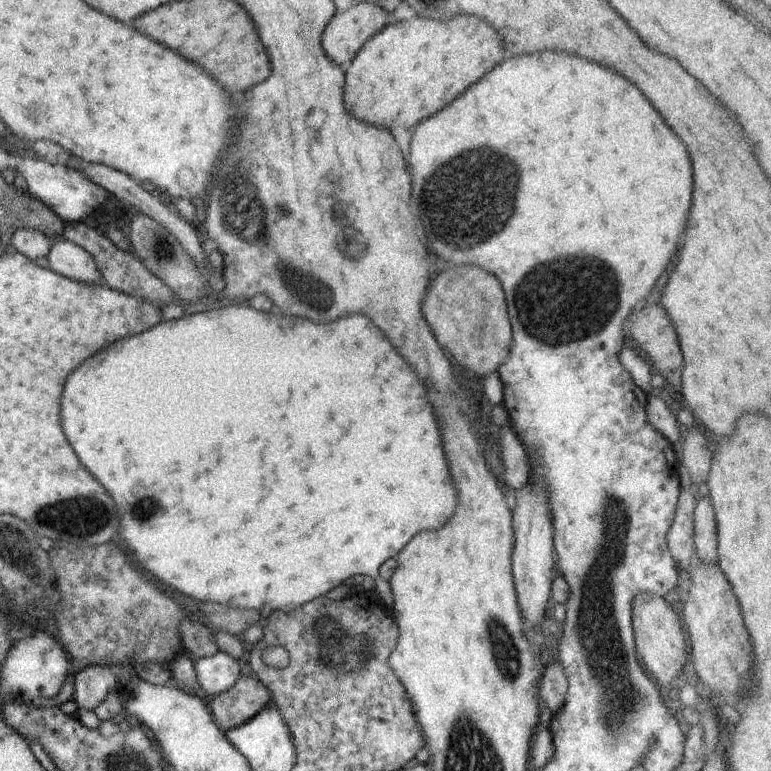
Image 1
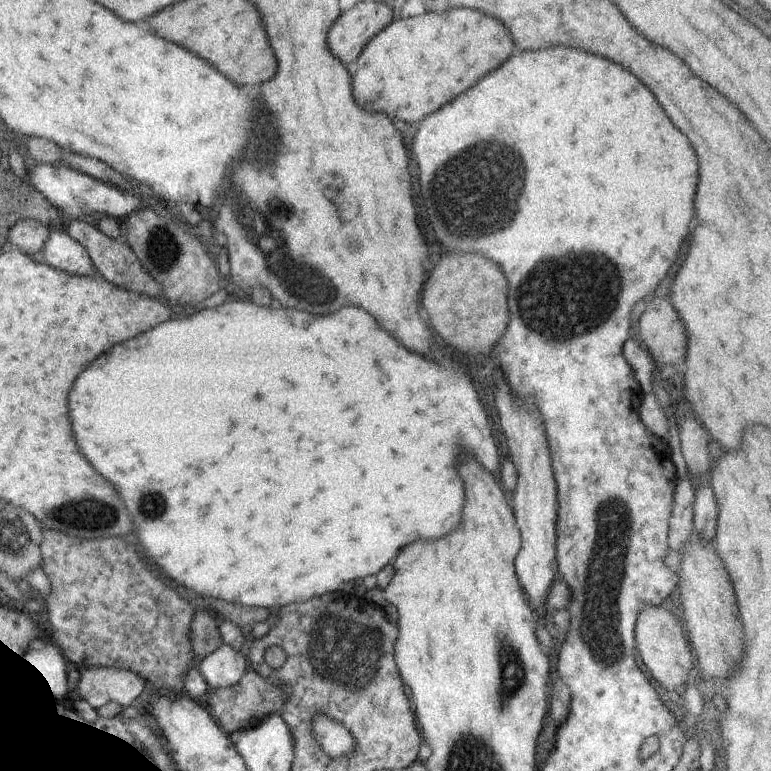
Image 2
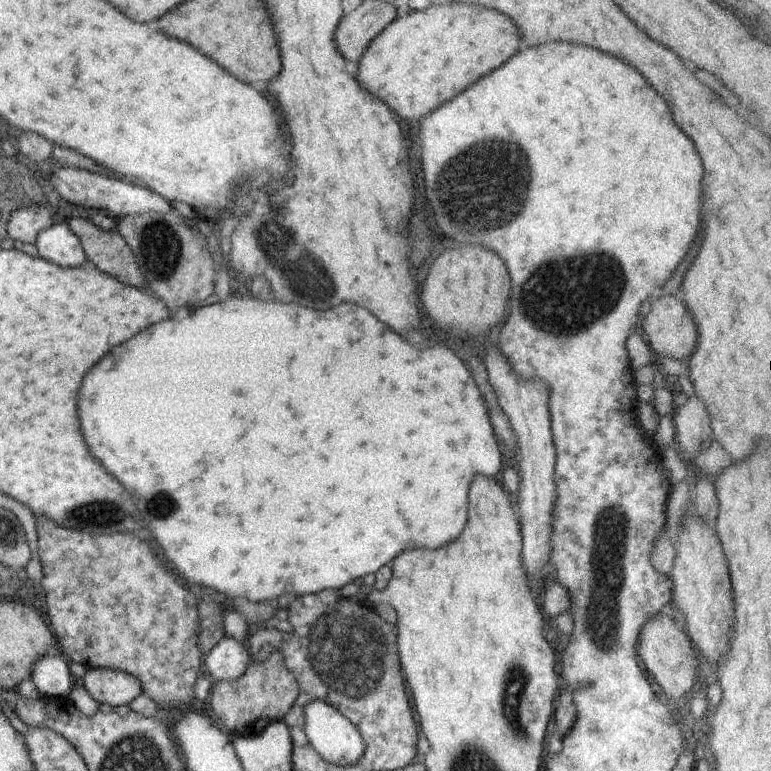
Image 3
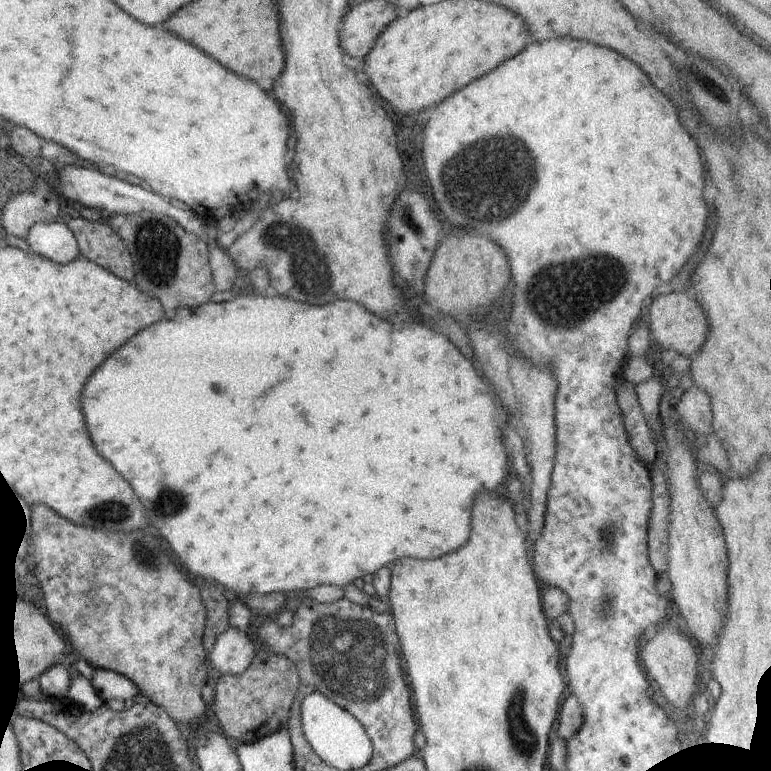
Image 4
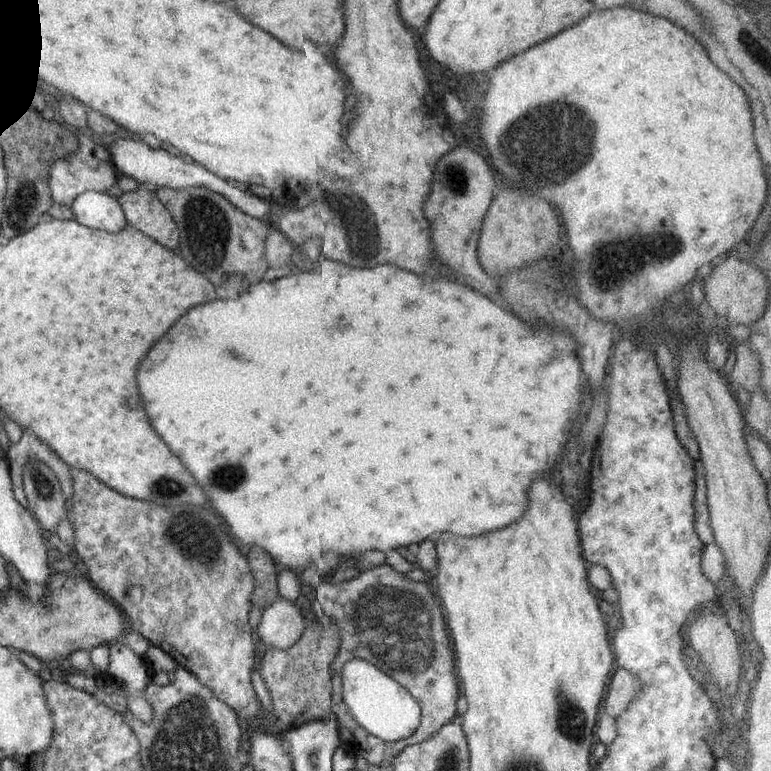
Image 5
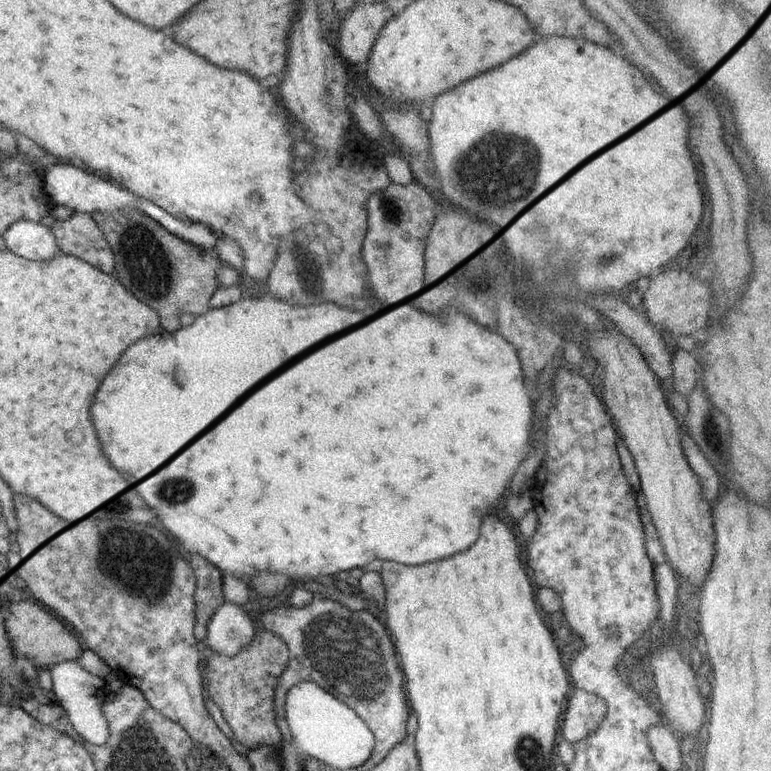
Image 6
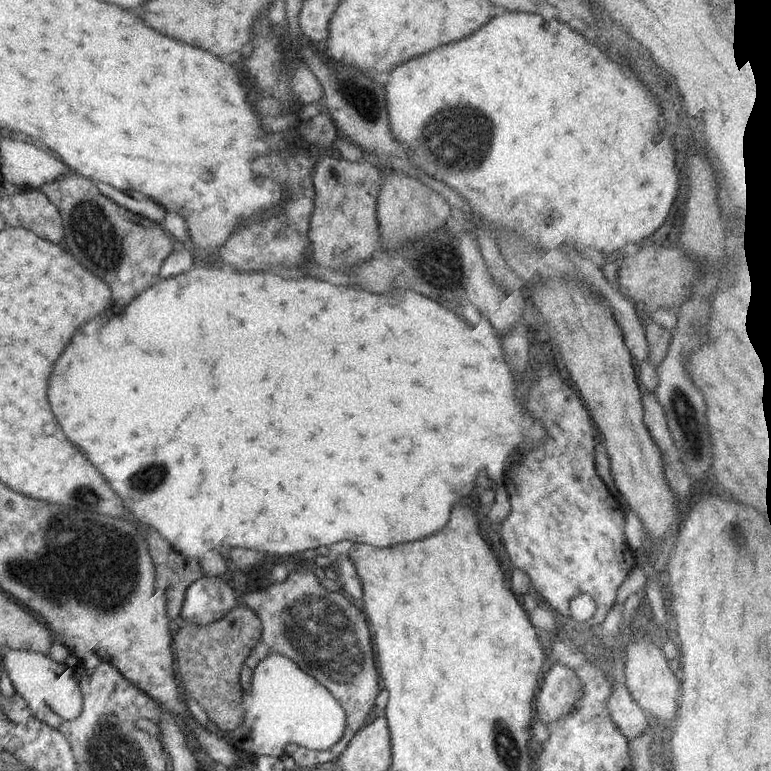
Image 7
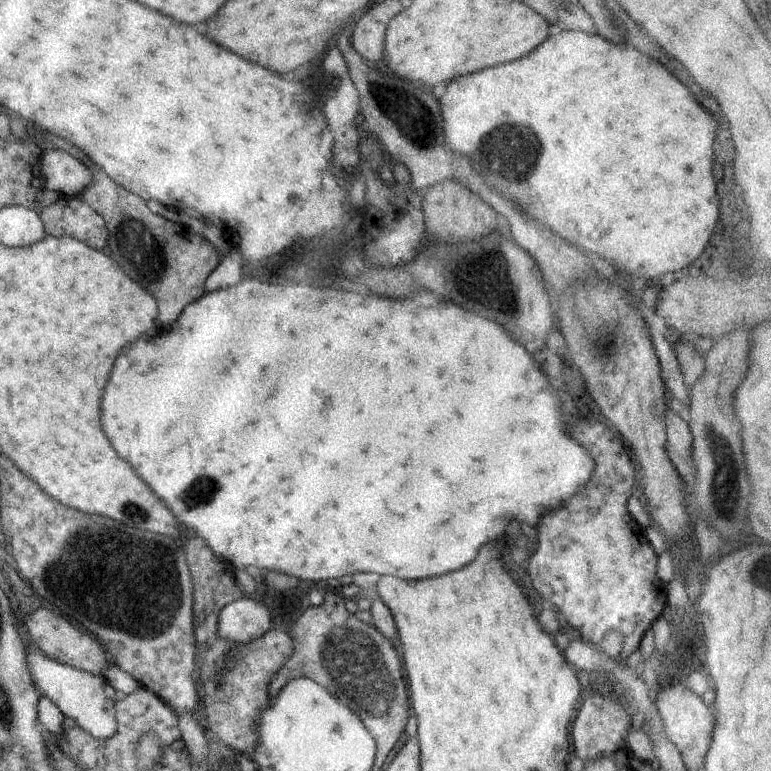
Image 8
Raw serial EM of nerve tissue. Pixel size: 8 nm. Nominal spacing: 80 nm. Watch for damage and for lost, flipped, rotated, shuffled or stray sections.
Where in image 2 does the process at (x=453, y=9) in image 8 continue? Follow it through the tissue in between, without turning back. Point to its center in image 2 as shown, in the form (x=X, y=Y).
(x=413, y=67)

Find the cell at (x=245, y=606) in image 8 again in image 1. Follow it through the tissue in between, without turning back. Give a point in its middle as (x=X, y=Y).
(x=215, y=675)

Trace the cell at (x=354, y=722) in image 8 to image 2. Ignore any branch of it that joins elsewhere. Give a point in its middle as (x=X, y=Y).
(x=335, y=740)

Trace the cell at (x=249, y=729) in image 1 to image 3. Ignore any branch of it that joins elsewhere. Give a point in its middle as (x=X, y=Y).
(x=267, y=759)

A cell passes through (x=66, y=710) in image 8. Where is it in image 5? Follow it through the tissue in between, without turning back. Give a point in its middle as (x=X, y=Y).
(x=132, y=672)

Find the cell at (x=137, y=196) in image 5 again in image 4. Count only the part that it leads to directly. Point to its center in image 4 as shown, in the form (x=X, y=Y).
(x=98, y=243)

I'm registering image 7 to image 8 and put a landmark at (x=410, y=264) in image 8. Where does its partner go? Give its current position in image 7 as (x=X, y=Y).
(x=361, y=245)

